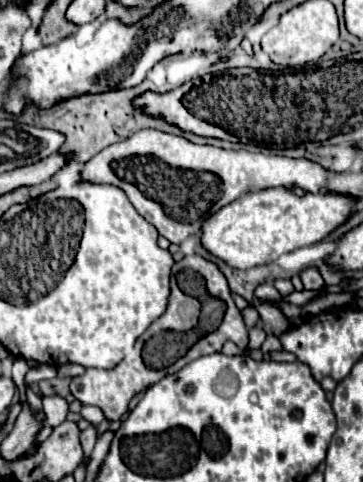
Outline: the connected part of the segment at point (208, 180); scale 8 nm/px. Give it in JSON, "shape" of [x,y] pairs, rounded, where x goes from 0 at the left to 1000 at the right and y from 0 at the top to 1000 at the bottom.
{"shape":[[[380,272],[358,288],[336,297],[314,297],[259,322],[248,334],[231,338],[231,351],[220,355],[220,371],[259,384],[314,384],[336,392],[369,434],[419,463],[446,492],[457,492],[468,504],[496,508],[507,496],[540,488],[562,459],[601,442],[617,425],[639,421],[661,400],[694,392],[733,392],[733,388],[826,388],[837,396],[882,396],[898,384],[898,371],[909,359],[876,338],[848,330],[793,330],[766,322],[727,322],[727,317],[689,317],[689,313],[623,313],[584,301],[534,301],[512,293],[507,284],[441,276],[441,272]]]}

